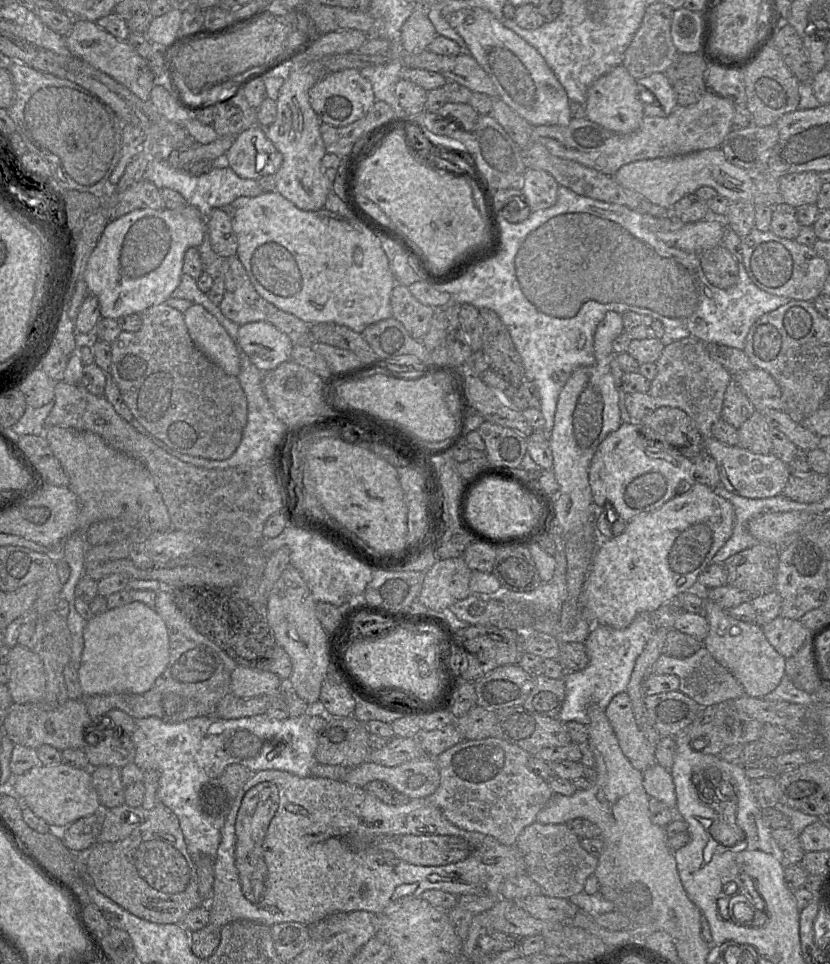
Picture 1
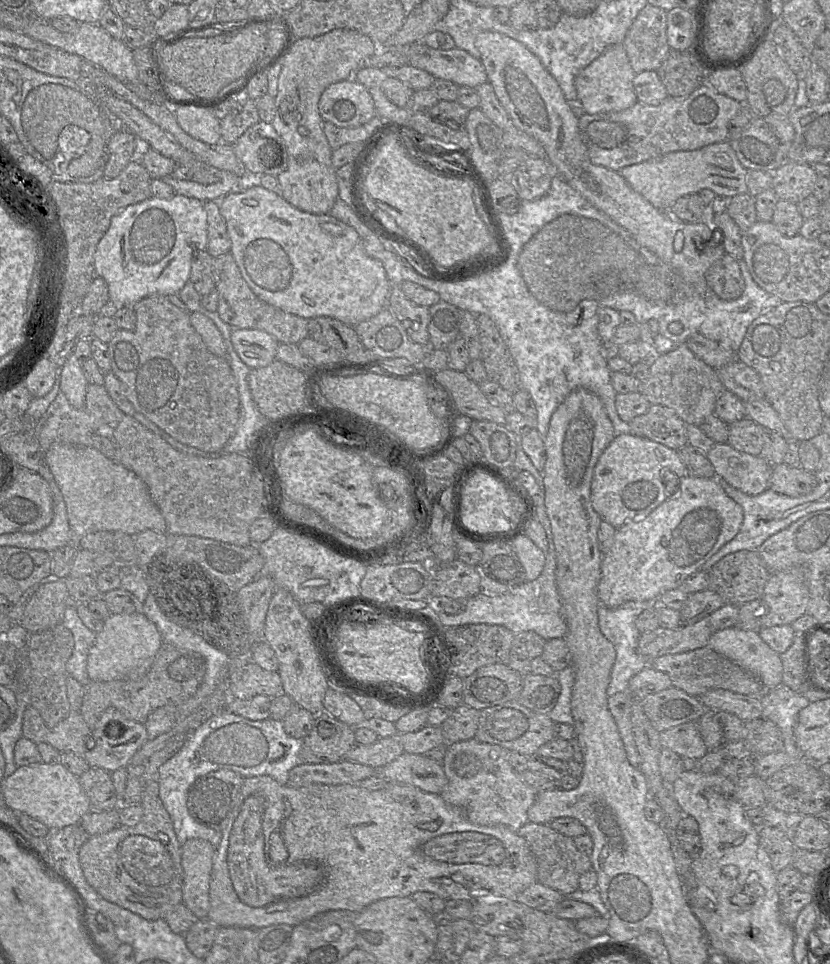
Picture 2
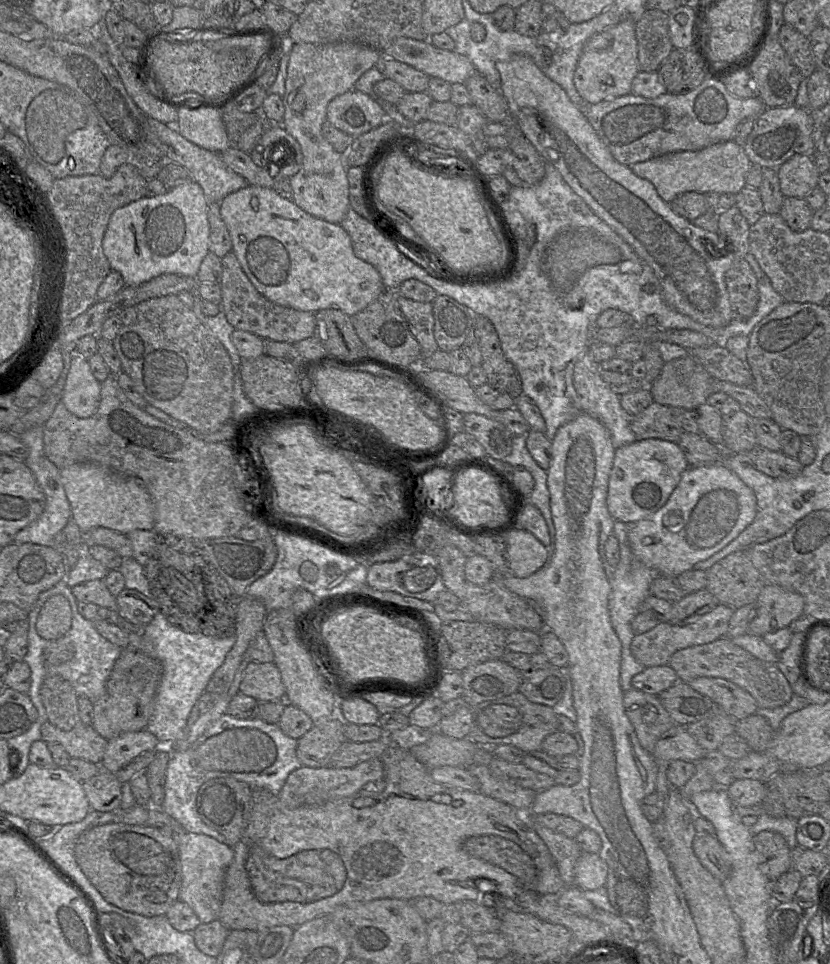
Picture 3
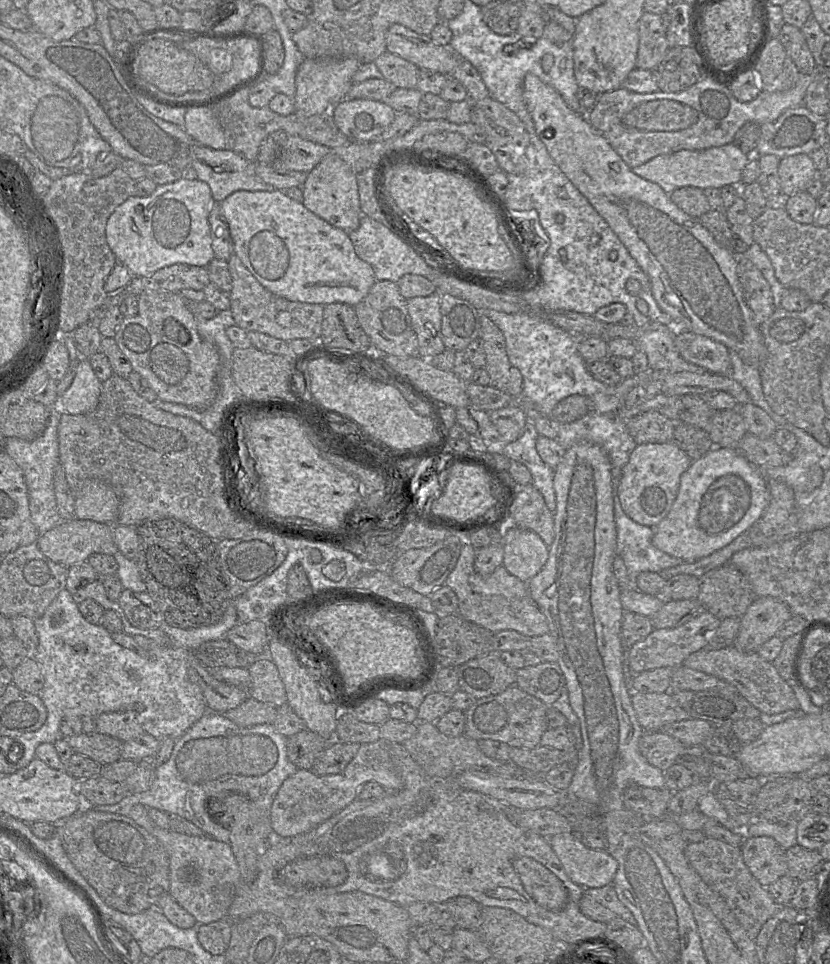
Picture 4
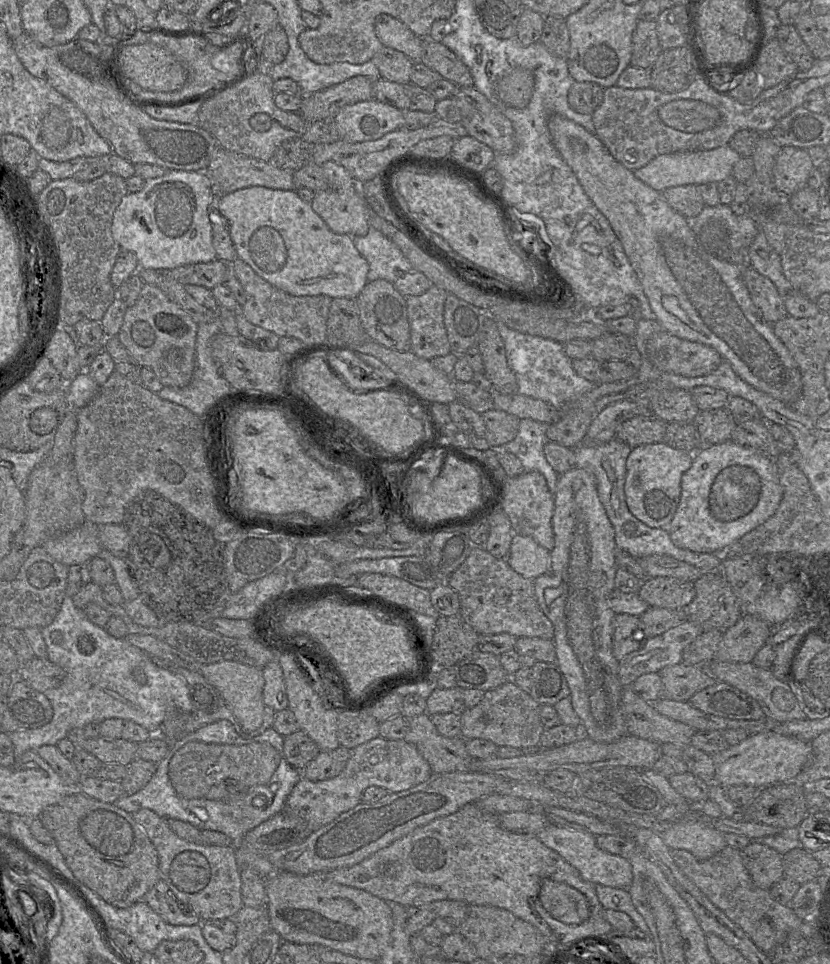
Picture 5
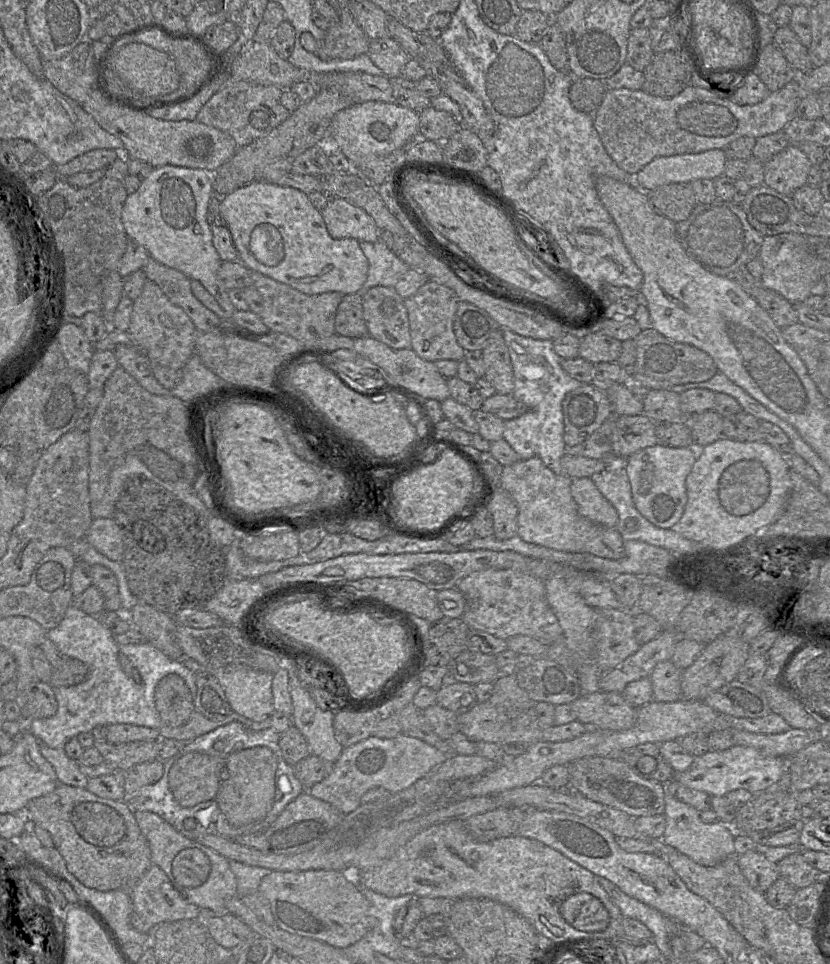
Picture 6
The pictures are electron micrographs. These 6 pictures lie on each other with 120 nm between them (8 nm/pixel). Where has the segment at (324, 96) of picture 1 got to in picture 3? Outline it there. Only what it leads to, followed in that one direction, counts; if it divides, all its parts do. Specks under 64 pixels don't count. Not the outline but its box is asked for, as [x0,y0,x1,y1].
[326,89,386,137]

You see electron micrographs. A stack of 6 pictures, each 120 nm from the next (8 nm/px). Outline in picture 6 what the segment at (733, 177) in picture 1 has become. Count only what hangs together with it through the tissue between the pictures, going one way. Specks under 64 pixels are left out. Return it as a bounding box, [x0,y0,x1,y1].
[635,149,727,192]

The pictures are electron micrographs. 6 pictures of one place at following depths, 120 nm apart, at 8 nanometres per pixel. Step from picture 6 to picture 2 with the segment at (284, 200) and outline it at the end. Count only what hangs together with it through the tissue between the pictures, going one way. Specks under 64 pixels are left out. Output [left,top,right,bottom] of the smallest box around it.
[219,182,392,327]

